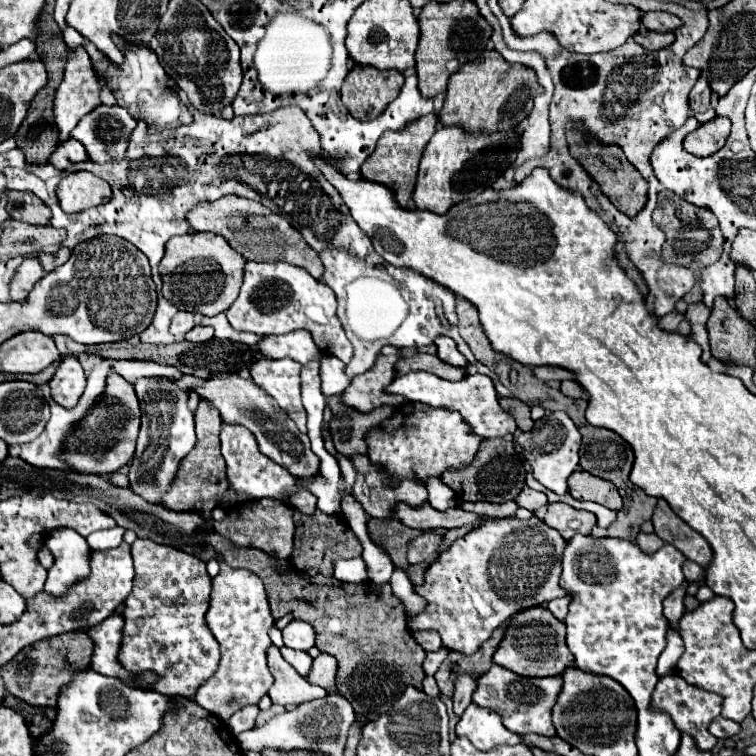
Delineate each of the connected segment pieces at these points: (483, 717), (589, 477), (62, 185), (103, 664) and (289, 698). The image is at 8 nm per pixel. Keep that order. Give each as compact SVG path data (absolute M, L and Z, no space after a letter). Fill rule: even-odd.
M474 703L460 717L460 721L456 725L456 735L470 739L470 743L480 751L488 751L498 745L522 743L520 735L510 733L502 725L498 713L484 709L484 707L478 707Z
M574 471L568 479L568 491L574 499L586 499L606 505L608 509L622 509L622 497L614 483L598 479L588 471Z
M74 171L62 177L56 187L56 195L66 213L78 213L106 203L110 199L110 185L88 171Z
M114 613L110 617L106 617L100 625L94 625L92 629L88 629L88 635L94 643L94 655L92 655L92 663L90 667L102 675L110 675L110 677L118 677L122 681L126 681L126 685L132 687L142 687L148 689L148 685L158 683L158 673L142 673L140 681L134 681L134 675L130 675L122 663L118 661L118 653L122 647L122 627L124 627L124 619L120 613Z
M276 645L268 647L268 667L270 667L270 673L274 675L274 685L270 687L268 695L276 705L284 705L292 709L306 701L322 699L328 695L326 689L312 685L290 663L286 663Z

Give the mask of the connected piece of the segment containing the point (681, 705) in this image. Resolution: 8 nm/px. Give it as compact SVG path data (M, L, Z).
M670 673L670 675L664 675L658 685L656 685L656 691L652 695L652 707L658 707L666 713L670 713L672 721L676 723L676 727L682 731L682 733L690 733L694 739L696 739L696 745L702 749L702 751L708 751L712 749L718 739L708 731L708 725L712 723L714 717L720 715L720 697L714 695L714 693L706 693L702 689L694 689L692 685L688 685L680 675L676 673Z

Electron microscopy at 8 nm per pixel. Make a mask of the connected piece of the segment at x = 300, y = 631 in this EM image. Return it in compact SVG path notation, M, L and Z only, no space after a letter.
M290 621L282 629L282 637L284 637L286 647L300 649L300 651L308 651L316 643L316 631L306 621Z

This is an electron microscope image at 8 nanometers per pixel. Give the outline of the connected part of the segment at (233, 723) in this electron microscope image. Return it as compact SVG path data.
M248 707L248 709L242 709L242 711L234 713L234 717L230 717L230 721L228 721L228 727L230 727L232 735L240 735L242 731L252 729L258 711L260 711L258 707Z

